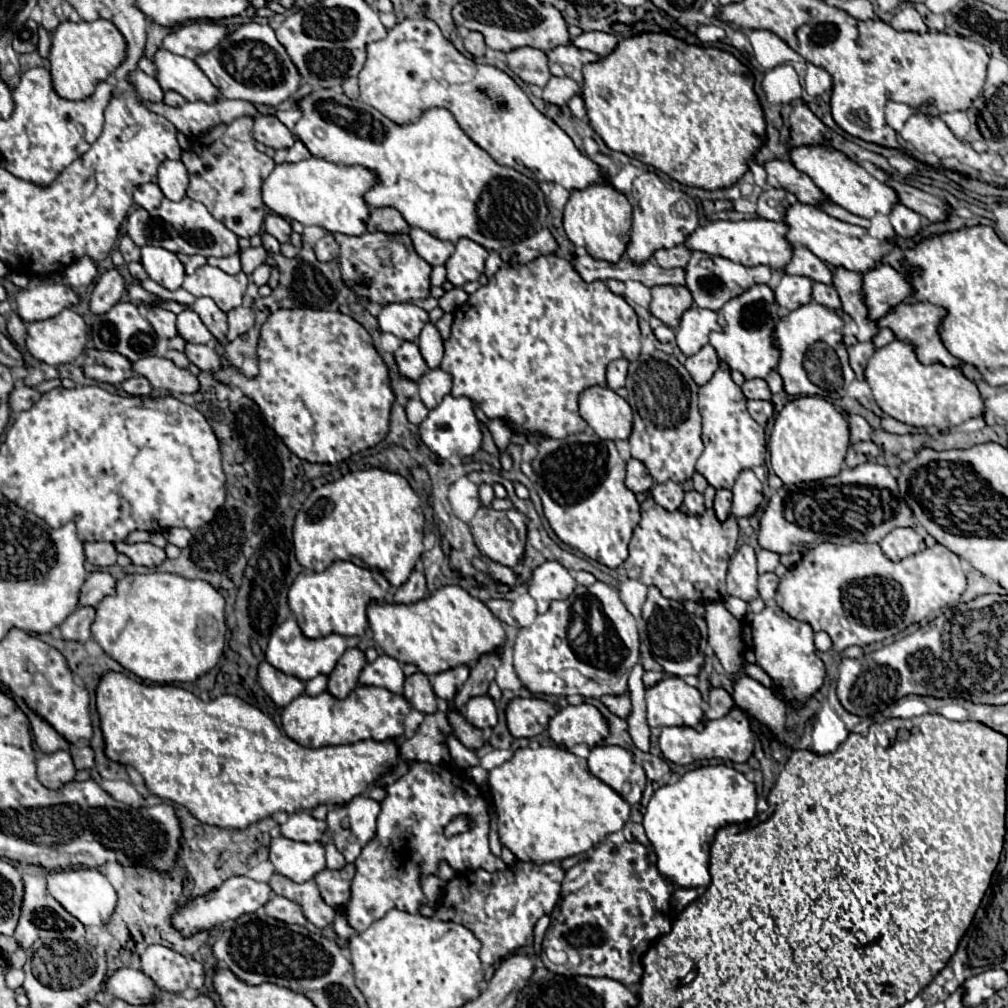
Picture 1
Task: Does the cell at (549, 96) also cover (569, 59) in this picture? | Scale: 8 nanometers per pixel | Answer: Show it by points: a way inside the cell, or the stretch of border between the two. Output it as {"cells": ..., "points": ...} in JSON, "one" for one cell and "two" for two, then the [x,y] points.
{"cells":"two","points":[[552,76],[568,76],[569,78],[575,80],[575,82],[578,82],[581,86]]}

